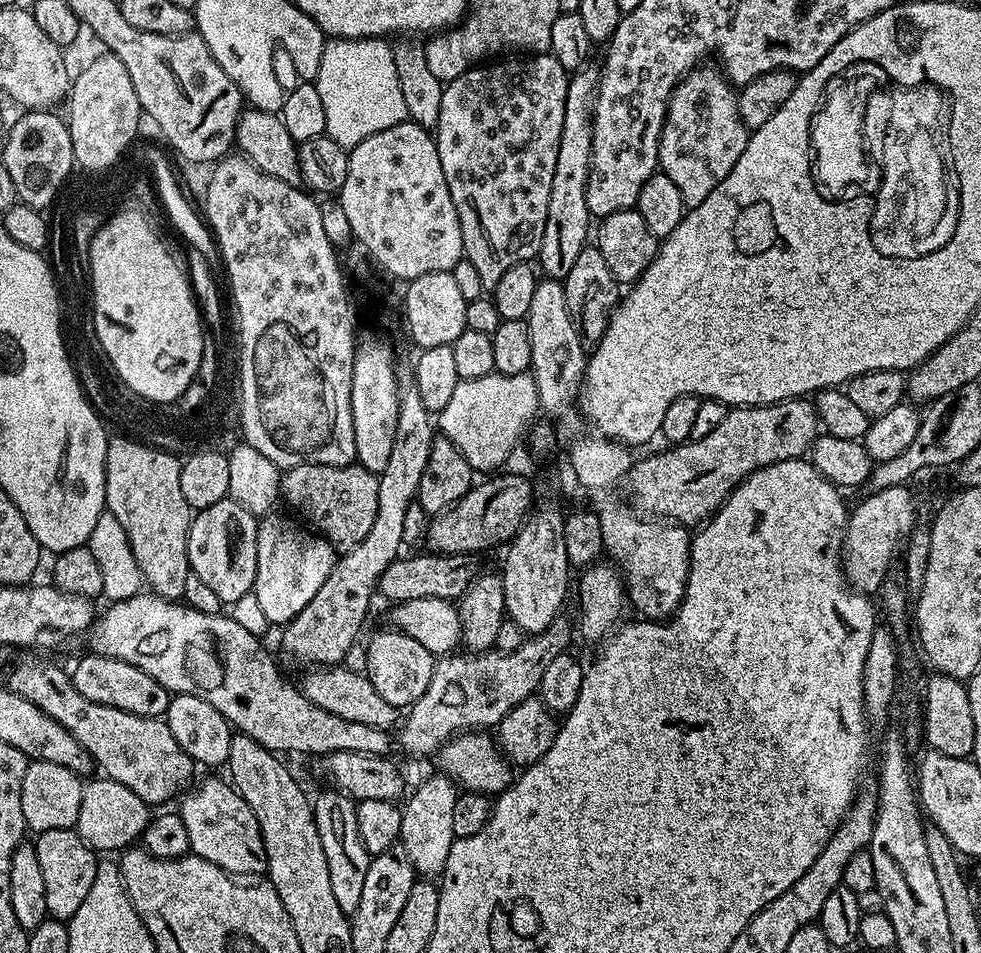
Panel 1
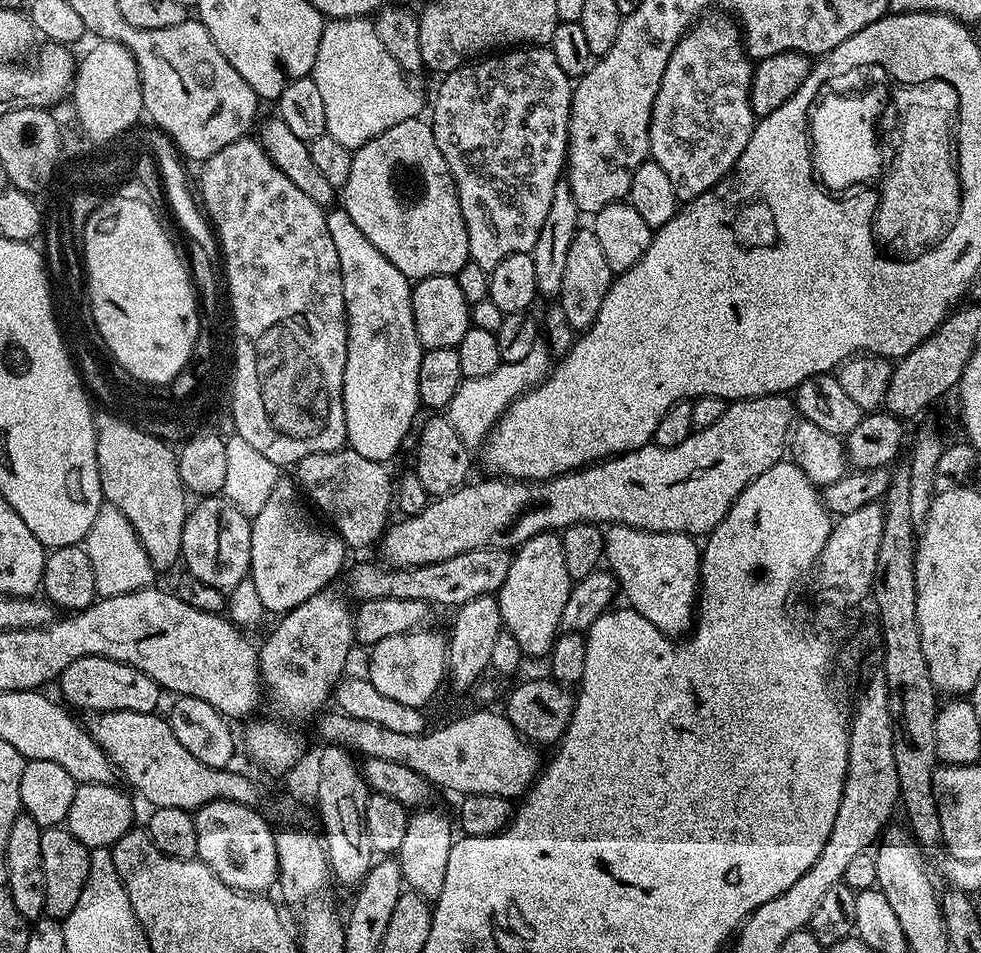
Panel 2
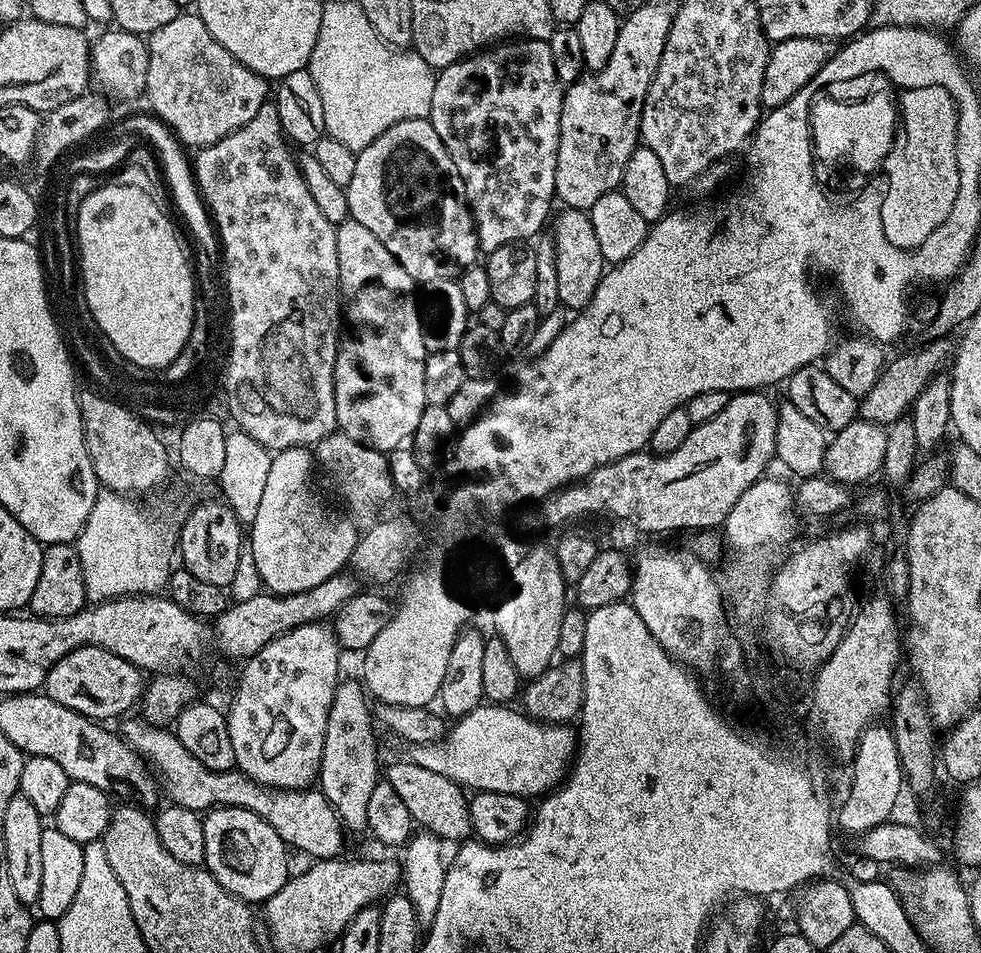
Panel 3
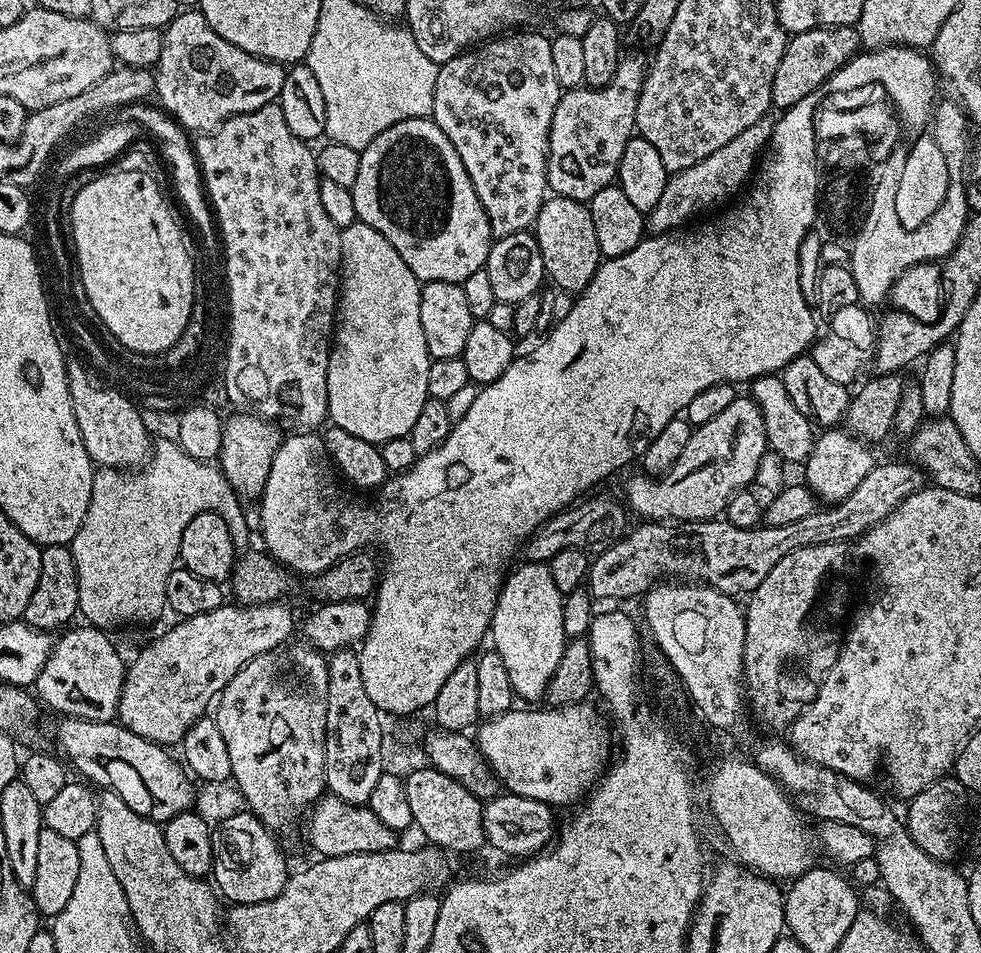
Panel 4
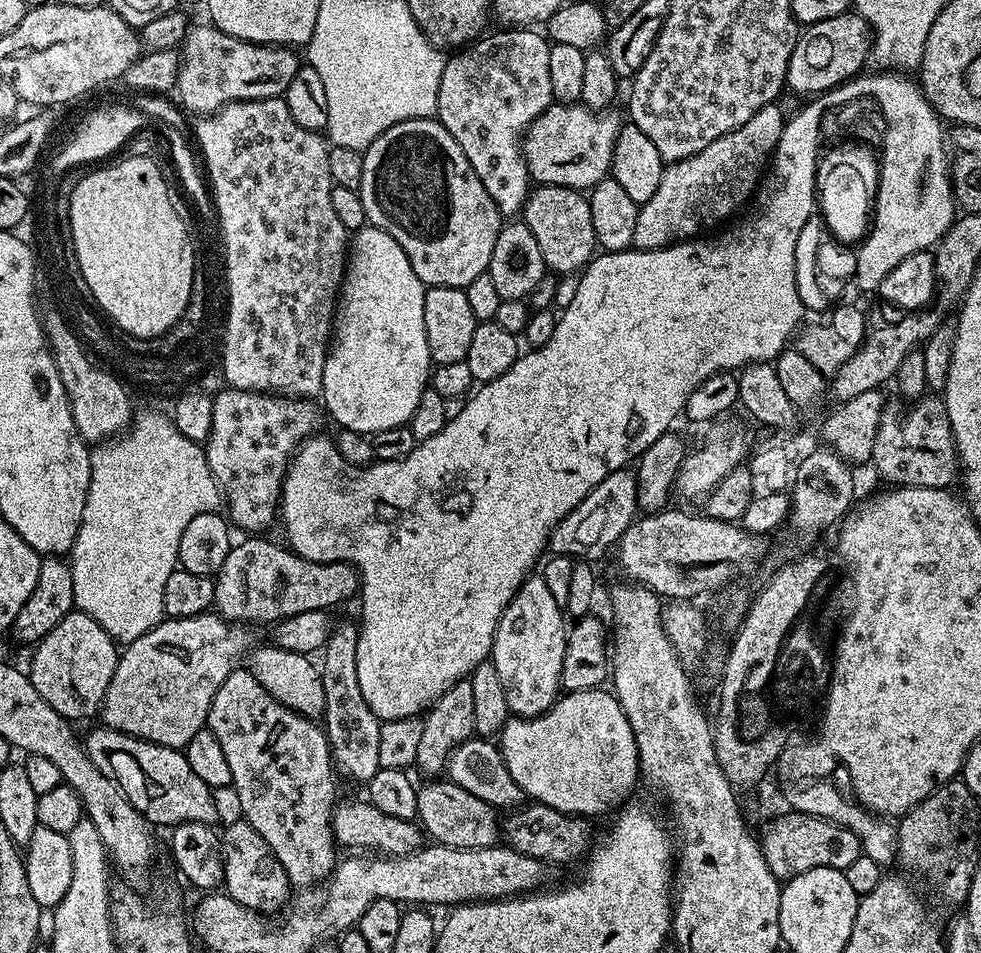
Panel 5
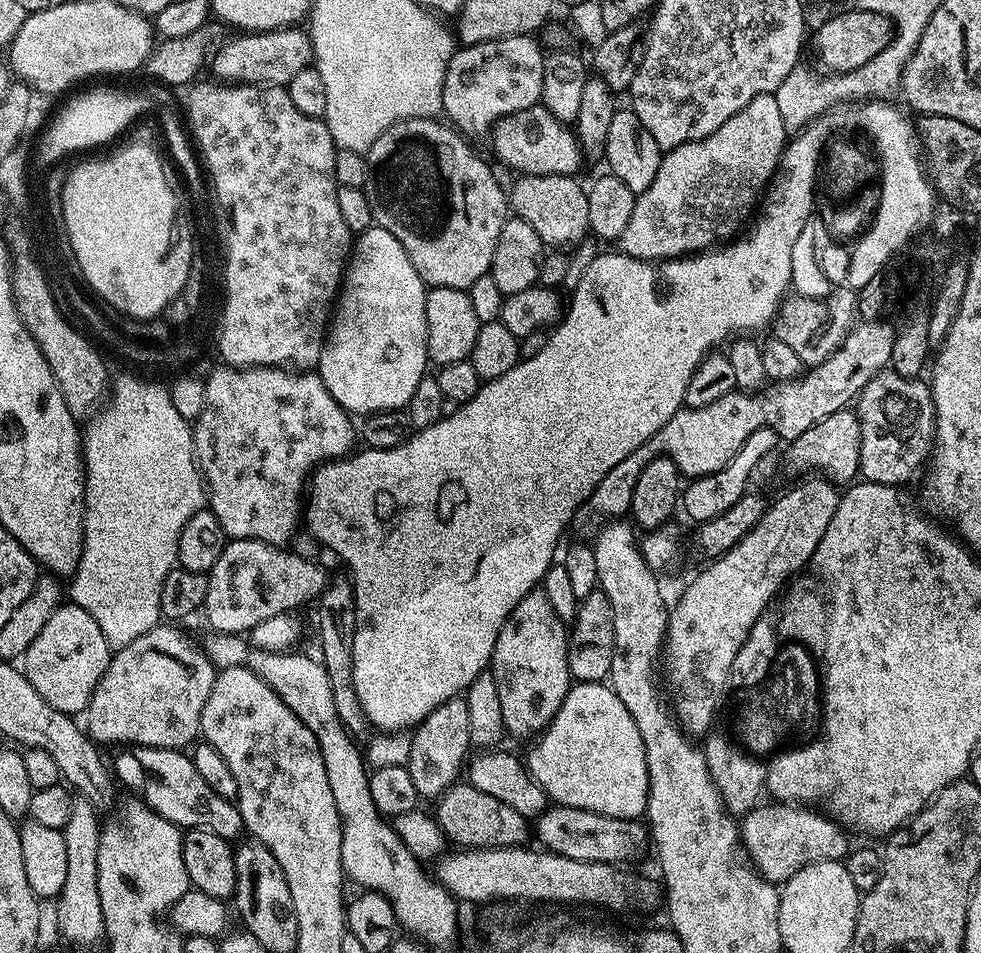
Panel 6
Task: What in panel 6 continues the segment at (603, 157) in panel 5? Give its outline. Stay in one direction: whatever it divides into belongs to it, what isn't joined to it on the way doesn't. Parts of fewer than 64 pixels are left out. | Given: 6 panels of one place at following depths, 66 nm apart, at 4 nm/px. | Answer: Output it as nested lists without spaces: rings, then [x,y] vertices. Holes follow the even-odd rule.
[[[543,103],[502,117],[492,126],[491,140],[497,158],[506,167],[513,168],[513,173],[516,174],[570,176],[579,173],[580,164],[582,165],[580,144],[576,140],[575,131],[558,118],[554,118],[554,114],[550,114],[550,110],[546,110]]]

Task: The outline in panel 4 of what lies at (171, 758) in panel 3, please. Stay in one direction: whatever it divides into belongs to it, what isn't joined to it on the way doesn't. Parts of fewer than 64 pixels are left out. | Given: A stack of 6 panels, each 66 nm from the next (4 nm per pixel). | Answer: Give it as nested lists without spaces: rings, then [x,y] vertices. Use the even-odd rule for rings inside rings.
[[[325,794],[311,805],[308,816],[308,840],[317,857],[362,854],[363,852],[388,852],[397,847],[398,833],[390,830],[367,806],[351,804],[342,798]]]

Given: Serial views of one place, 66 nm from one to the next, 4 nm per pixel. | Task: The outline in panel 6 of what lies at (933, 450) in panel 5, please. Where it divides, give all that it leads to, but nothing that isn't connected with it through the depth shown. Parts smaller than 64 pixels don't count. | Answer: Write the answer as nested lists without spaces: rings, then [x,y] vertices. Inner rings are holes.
[[[891,370],[879,372],[861,390],[854,401],[856,417],[860,419],[860,470],[864,480],[875,484],[905,486],[925,471],[936,439],[936,411],[931,387],[923,379],[903,376]]]

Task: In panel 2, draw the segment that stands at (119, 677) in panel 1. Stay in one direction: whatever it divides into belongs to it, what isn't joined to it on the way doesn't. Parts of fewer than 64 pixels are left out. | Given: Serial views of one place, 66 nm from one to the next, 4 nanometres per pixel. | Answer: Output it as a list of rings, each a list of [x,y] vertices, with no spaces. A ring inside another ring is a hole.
[[[87,656],[86,658],[78,658],[78,662],[70,662],[70,666],[66,666],[66,670],[59,676],[59,684],[60,692],[65,696],[63,699],[73,709],[85,708],[85,713],[88,714],[97,712],[156,712],[159,709],[160,696],[162,697],[160,685],[153,682],[149,676],[142,674],[134,666],[101,656]]]

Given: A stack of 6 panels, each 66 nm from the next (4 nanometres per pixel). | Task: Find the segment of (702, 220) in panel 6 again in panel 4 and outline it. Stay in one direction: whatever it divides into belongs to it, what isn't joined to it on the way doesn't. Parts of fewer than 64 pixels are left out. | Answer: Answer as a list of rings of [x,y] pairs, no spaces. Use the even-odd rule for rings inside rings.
[[[768,118],[754,122],[754,126],[746,126],[742,134],[730,138],[730,142],[722,146],[722,150],[714,150],[710,158],[702,158],[702,162],[686,170],[671,173],[666,182],[666,190],[662,190],[662,198],[658,198],[658,206],[654,206],[654,210],[647,213],[647,231],[652,234],[675,232],[677,228],[695,221],[692,219],[699,212],[704,212],[715,204],[727,205],[728,196],[735,197],[737,195],[735,192],[740,187],[743,189],[757,171],[758,161],[772,138],[772,126],[773,121]]]

